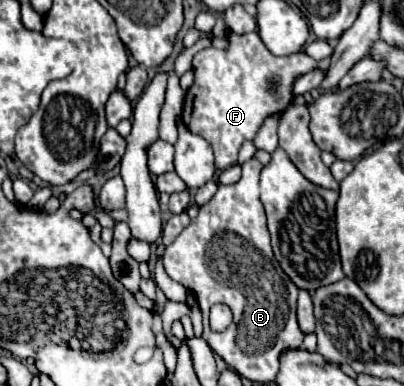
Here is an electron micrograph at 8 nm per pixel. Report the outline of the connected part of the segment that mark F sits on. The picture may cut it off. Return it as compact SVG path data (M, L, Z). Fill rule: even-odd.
M227 30L225 50L209 46L193 56L195 82L185 94L181 118L193 134L203 136L211 144L217 170L225 170L237 164L237 152L243 140L255 138L263 118L289 106L293 98L293 82L315 68L317 62L305 52L279 58L265 48L257 32L239 36Z

